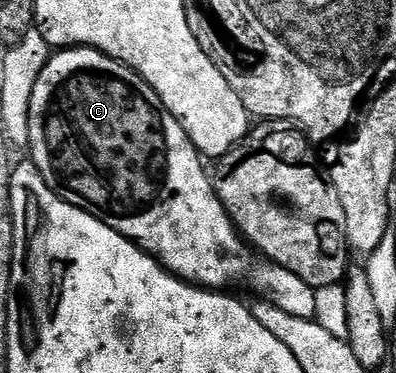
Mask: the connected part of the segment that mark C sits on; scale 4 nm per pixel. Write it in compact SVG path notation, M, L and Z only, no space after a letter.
M81 47L60 49L50 56L35 83L35 90L32 91L28 153L30 153L29 160L38 168L40 175L48 183L48 187L53 189L58 196L63 197L68 203L88 209L91 213L101 217L116 232L124 234L139 249L149 253L159 265L169 269L175 277L181 277L199 287L215 291L225 290L227 288L225 285L234 285L237 281L247 281L258 292L258 295L271 301L276 307L280 307L280 311L288 311L288 315L292 315L296 319L308 321L319 316L317 314L319 294L308 283L304 283L304 279L300 279L300 275L296 275L280 265L275 265L273 261L267 260L262 255L256 255L255 250L244 240L236 222L227 213L222 201L216 195L211 174L208 169L206 173L205 167L202 166L203 158L200 156L198 148L188 139L184 127L180 127L178 120L167 111L160 95L156 95L156 91L152 91L152 87L148 87L144 78L136 71L129 69L124 63L95 49Z

